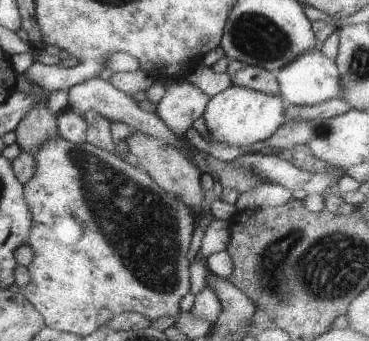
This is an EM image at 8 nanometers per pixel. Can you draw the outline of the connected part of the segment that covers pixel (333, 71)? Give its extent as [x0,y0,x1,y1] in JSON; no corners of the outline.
[277,48,342,106]

